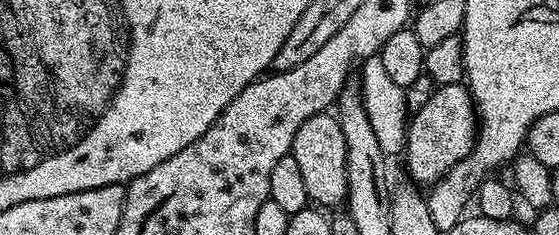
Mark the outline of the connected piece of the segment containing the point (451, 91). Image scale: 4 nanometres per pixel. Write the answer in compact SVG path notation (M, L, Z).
M449 84L433 89L430 100L411 115L408 137L402 151L402 159L408 165L408 174L425 188L431 187L448 171L457 169L460 161L467 159L474 145L474 130L468 127L474 107L470 101L467 85Z

